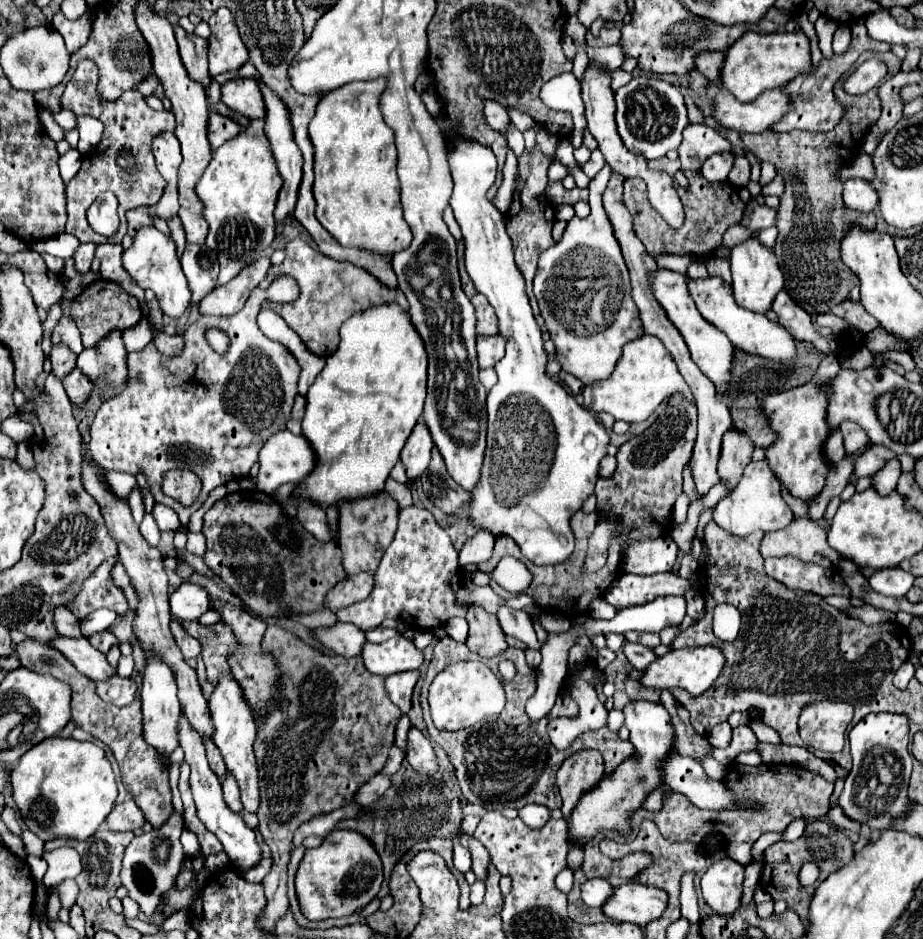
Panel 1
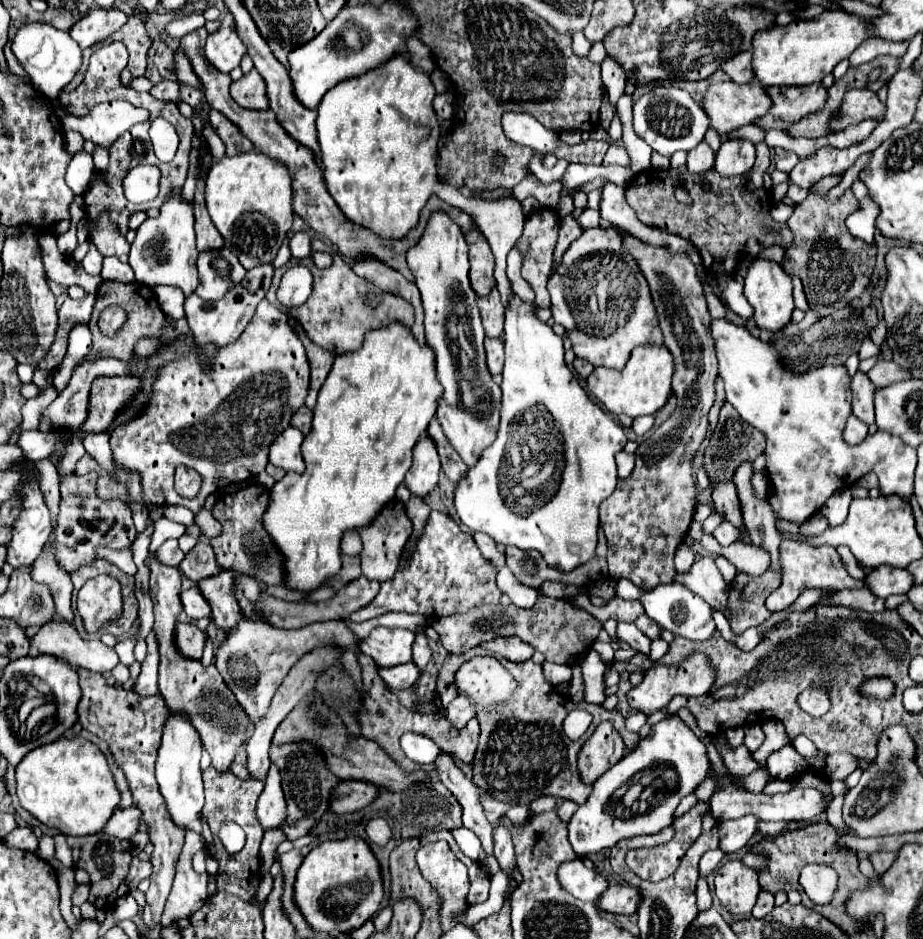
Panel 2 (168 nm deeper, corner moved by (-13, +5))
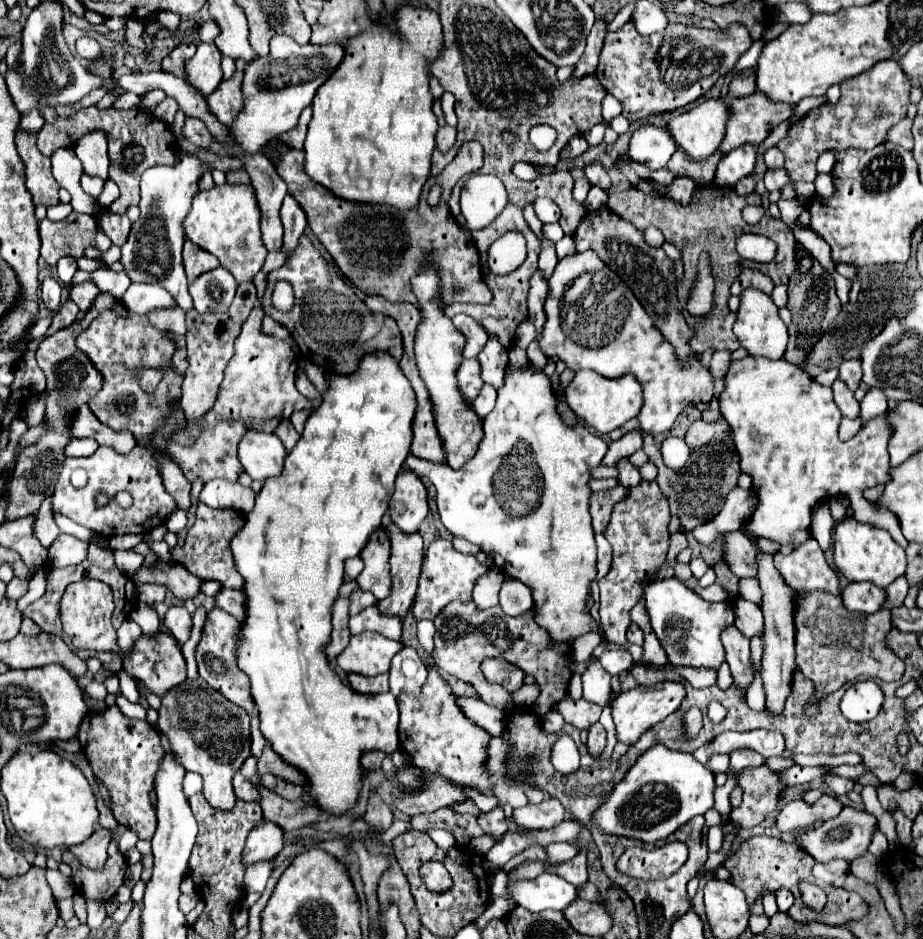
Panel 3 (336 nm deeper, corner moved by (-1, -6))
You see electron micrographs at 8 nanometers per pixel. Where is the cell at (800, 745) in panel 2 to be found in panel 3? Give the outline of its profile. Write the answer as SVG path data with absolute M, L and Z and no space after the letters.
M825 771L823 781L827 783L827 787L829 787L833 793L849 793L849 791L853 789L853 781L849 781L849 779L841 777L841 775L829 773L829 771Z

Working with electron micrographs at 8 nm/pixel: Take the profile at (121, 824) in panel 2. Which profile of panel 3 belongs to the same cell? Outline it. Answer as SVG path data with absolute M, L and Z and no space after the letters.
M97 829L85 843L71 847L69 851L85 865L91 869L101 869L101 865L105 863L107 857L107 847L113 839L113 831L111 829Z

